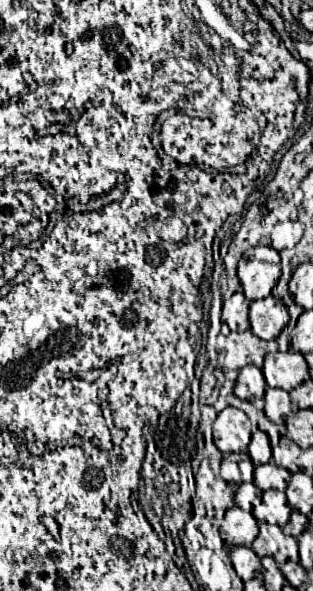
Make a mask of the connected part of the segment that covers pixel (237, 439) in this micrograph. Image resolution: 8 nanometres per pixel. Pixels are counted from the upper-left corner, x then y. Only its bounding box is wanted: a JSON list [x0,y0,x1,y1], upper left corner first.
[213,407,251,453]

